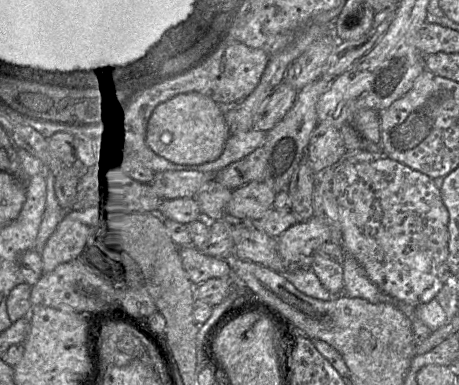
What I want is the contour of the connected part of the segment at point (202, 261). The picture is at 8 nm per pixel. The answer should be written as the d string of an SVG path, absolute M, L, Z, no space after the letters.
M178 246L182 266L189 280L197 285L211 278L232 276L224 258L208 256L194 246Z

